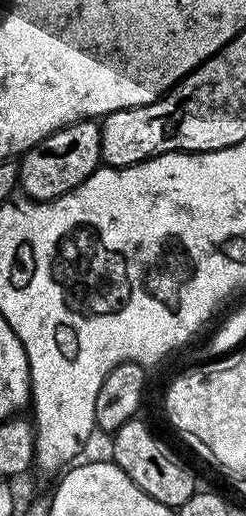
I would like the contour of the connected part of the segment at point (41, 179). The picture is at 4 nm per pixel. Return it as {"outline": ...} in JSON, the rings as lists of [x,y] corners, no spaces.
{"outline":[[[97,120],[77,121],[45,137],[18,161],[18,183],[31,201],[51,201],[75,189],[99,168],[102,160],[102,130]]]}

